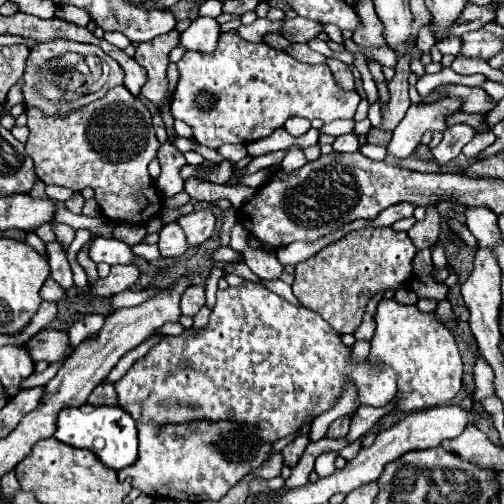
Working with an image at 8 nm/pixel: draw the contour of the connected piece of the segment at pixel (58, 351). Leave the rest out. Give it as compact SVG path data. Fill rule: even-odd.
M42 329L36 335L32 335L28 341L28 351L32 353L34 361L48 361L56 363L60 359L66 359L70 355L68 347L68 335L54 329Z

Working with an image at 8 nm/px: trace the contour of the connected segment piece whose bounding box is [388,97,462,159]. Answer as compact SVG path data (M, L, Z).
M442 97L432 103L410 105L406 117L394 129L388 151L398 159L408 157L426 131L446 131L446 117L458 111L462 111L462 101L458 97Z

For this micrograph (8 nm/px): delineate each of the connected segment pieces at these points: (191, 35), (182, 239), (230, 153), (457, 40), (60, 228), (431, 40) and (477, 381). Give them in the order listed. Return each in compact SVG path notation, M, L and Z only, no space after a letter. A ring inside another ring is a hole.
M196 17L190 27L182 33L180 45L192 51L210 53L216 49L220 37L220 25L212 17Z
M170 223L160 231L160 241L158 241L158 249L160 255L164 259L168 257L180 257L188 251L188 241L184 231L180 229L178 223Z
M222 145L218 151L228 161L240 161L240 159L246 157L246 147L244 145Z
M448 37L438 41L438 49L442 51L442 55L450 53L450 55L460 55L460 45L462 45L462 37Z
M54 223L53 230L60 244L70 245L75 237L75 230L64 223Z
M424 27L418 34L416 41L418 49L422 54L430 52L432 46L436 43L432 28Z
M478 357L476 365L474 365L474 385L476 385L476 395L474 395L476 405L484 397L494 395L494 373L492 373L490 365L482 357Z

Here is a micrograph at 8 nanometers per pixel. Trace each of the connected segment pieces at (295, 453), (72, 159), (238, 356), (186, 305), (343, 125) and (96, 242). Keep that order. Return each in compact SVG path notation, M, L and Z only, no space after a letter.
M308 434L298 436L295 440L289 443L283 450L283 461L290 467L294 467L303 454L306 446L309 444Z
M124 85L112 87L102 99L88 103L76 111L70 111L68 115L46 115L38 107L26 107L26 115L28 115L26 127L30 129L26 153L34 161L36 175L46 185L60 185L74 191L92 187L96 191L98 207L104 211L102 215L114 223L146 225L152 217L160 213L164 199L158 197L154 179L148 173L148 163L156 157L160 143L154 135L150 111Z
M244 281L238 287L218 291L218 301L204 329L194 335L186 335L184 331L182 335L162 337L162 341L158 341L120 381L114 383L114 389L118 395L118 407L128 411L134 421L154 421L156 425L178 425L196 419L236 421L240 425L254 425L258 429L256 437L262 443L274 443L296 433L302 425L312 423L320 413L332 409L340 401L348 381L356 385L356 407L384 407L396 395L396 373L384 369L380 363L354 363L352 347L346 347L340 335L318 317L318 313L292 305L258 283Z
M192 285L184 291L182 301L180 301L180 309L184 315L194 317L202 307L204 307L206 299L204 299L204 287L202 285Z
M350 119L350 121L332 121L332 123L324 123L322 127L320 127L320 135L334 135L334 137L338 137L338 135L346 135L346 133L350 133L354 129L354 121Z
M94 237L88 247L88 257L94 263L108 263L108 265L130 265L134 263L134 255L130 247L122 241L108 239L108 237Z

